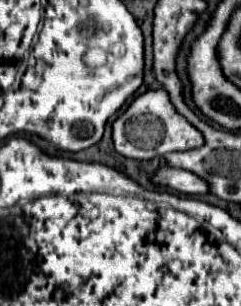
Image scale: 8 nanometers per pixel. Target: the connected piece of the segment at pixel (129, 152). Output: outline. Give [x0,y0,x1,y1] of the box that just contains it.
[113,89,203,159]

